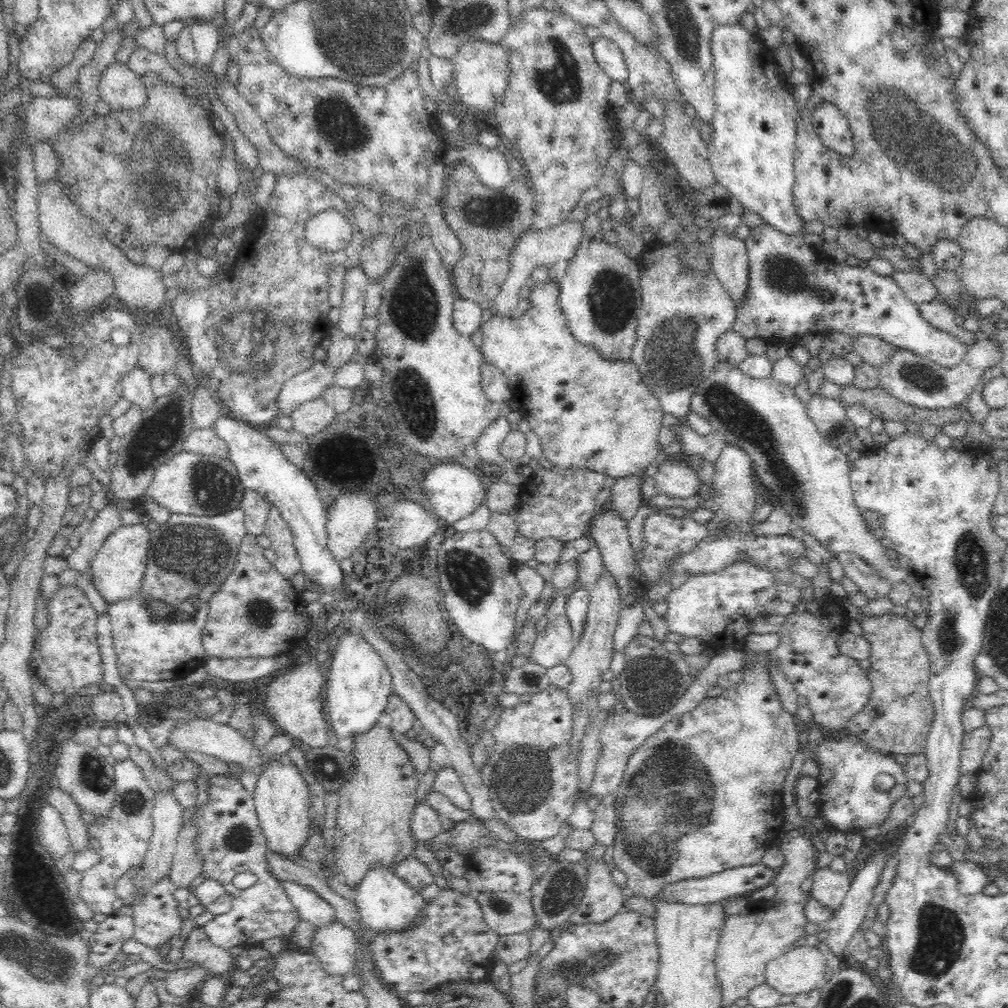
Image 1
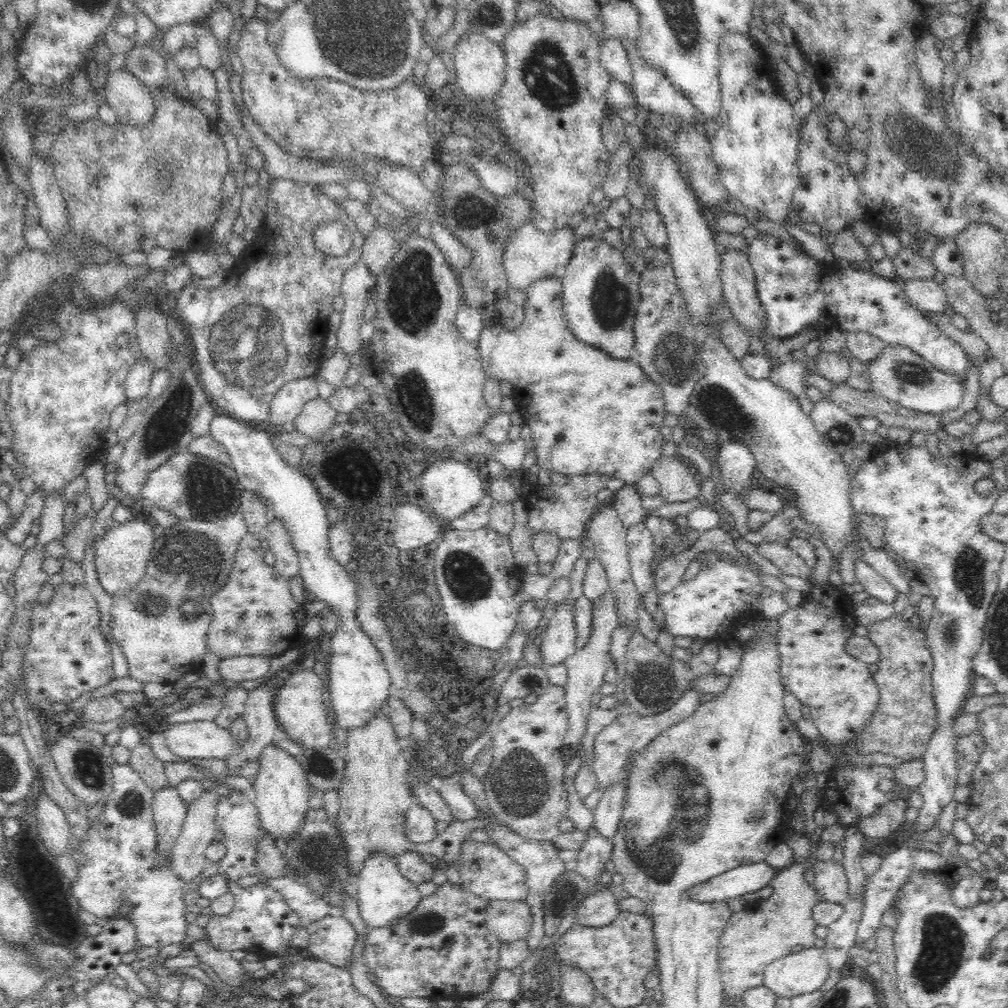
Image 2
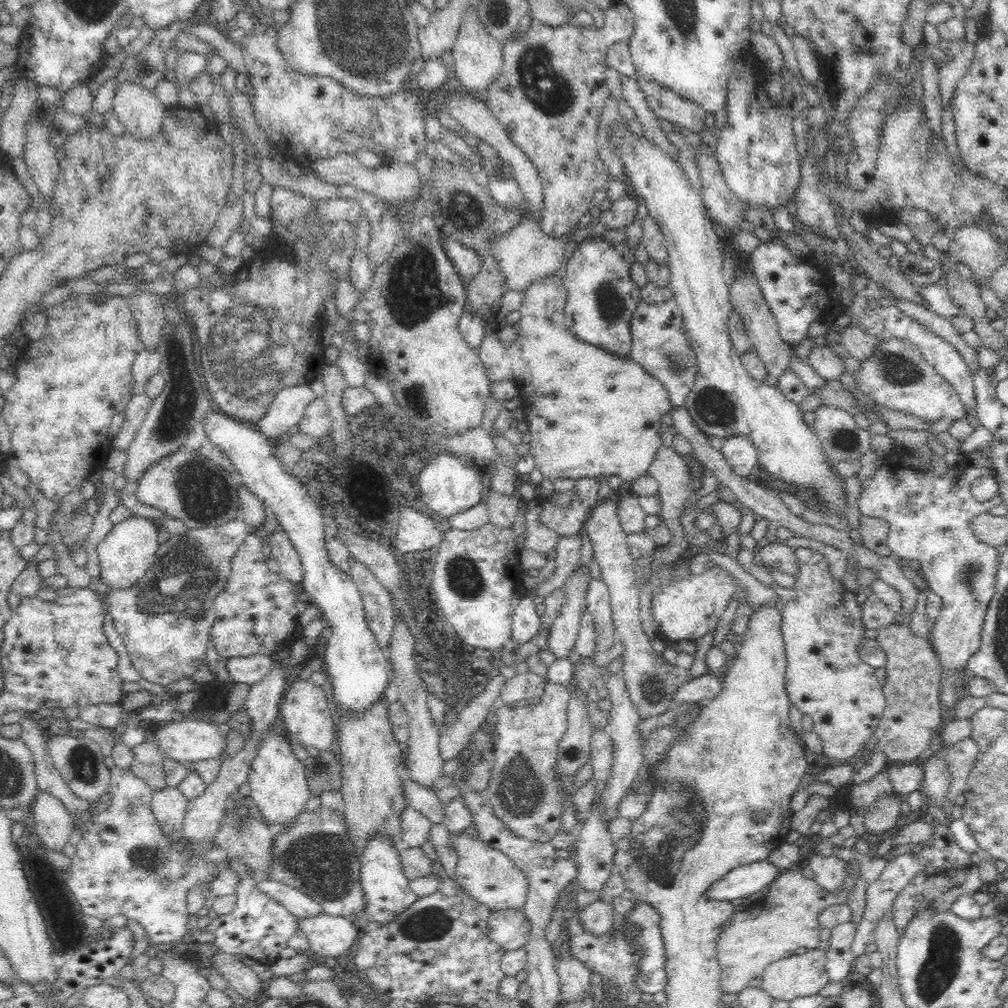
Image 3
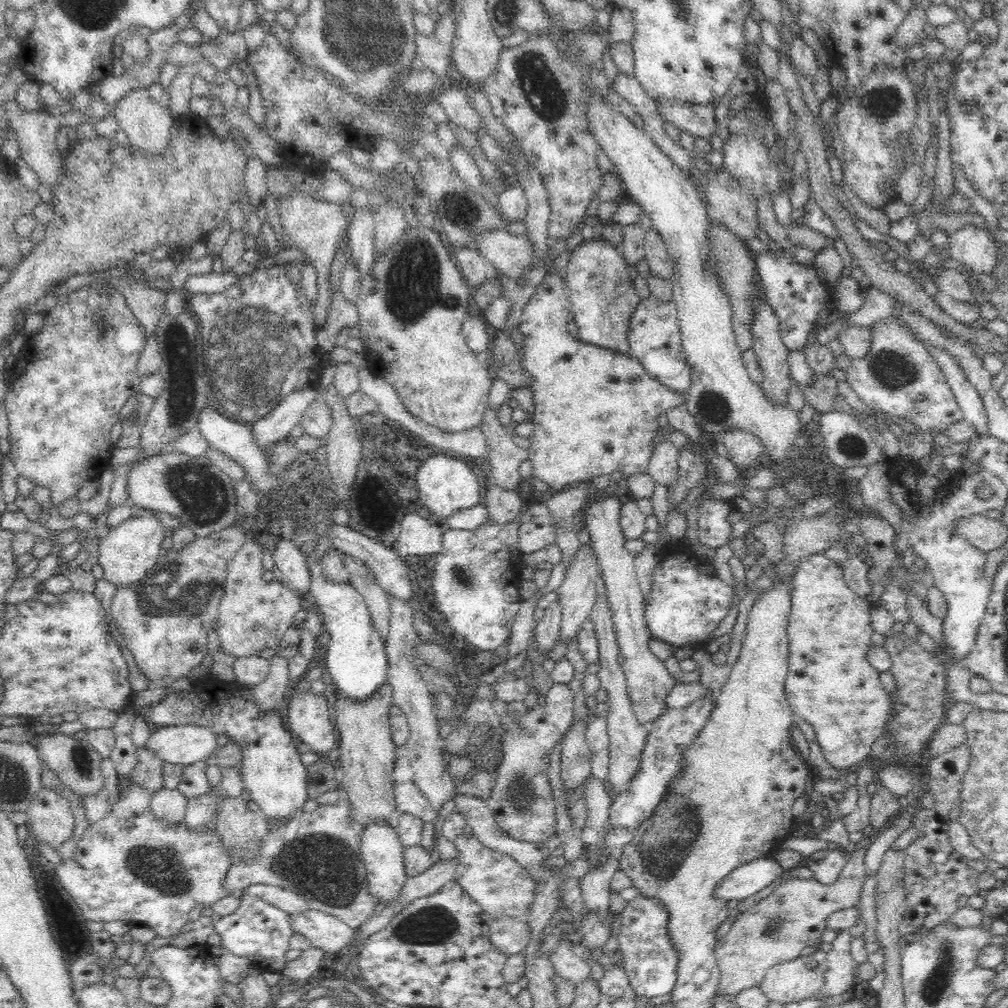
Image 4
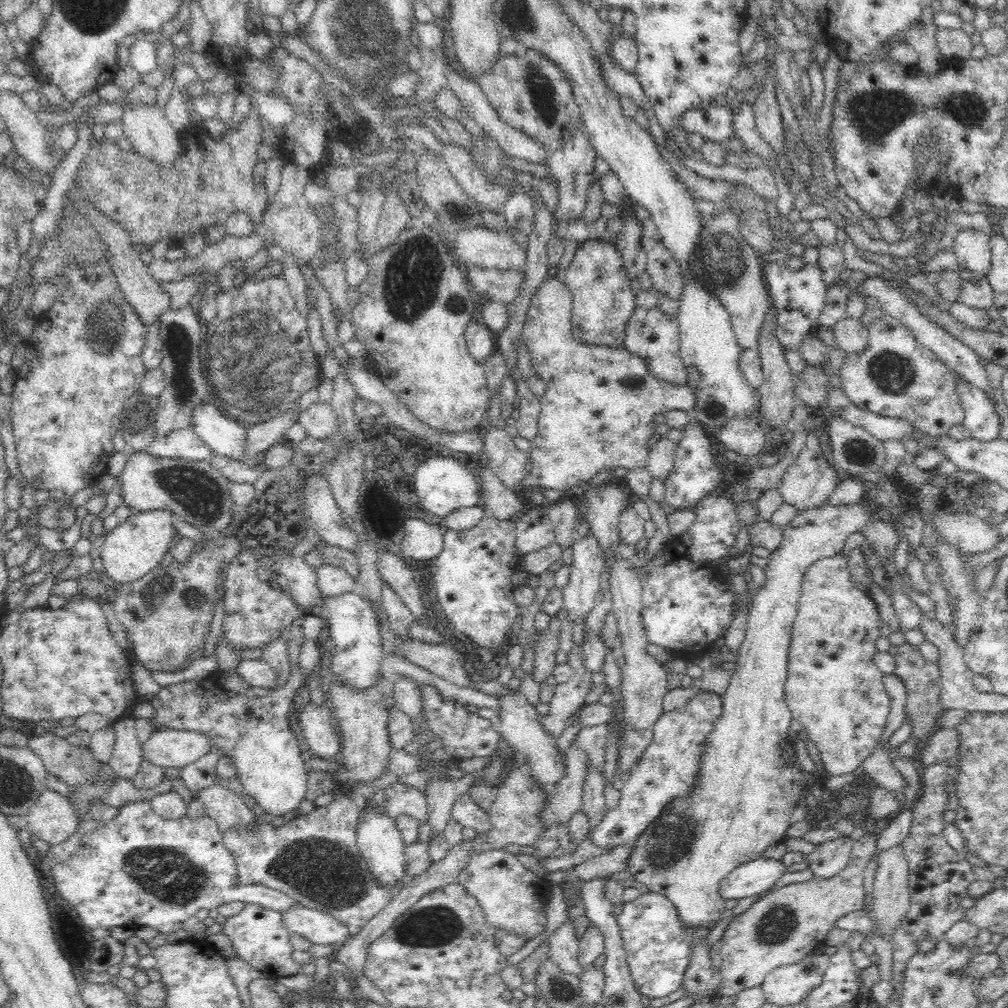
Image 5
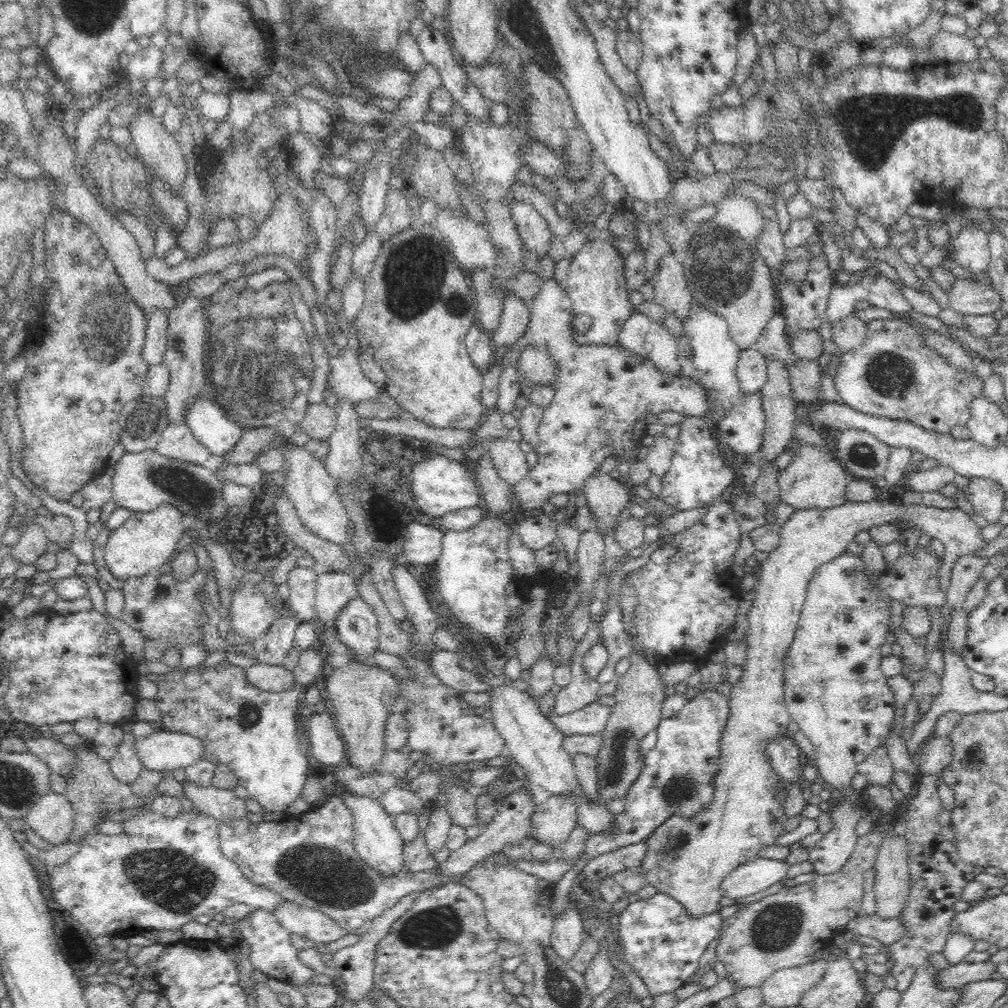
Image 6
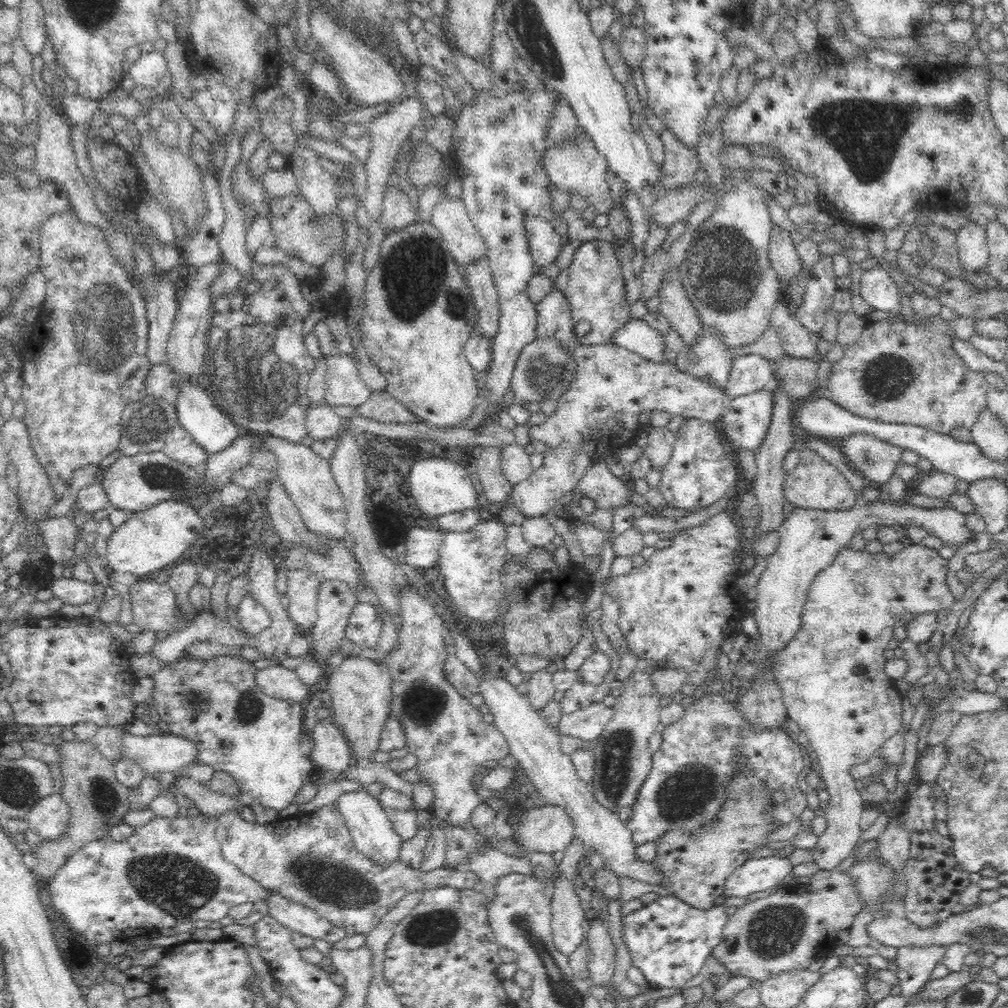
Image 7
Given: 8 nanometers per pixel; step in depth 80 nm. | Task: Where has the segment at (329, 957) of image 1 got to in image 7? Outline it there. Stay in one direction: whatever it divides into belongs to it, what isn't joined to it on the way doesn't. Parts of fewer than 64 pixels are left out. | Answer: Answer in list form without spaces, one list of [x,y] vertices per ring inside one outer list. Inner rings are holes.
[[[270,893],[266,898],[268,916],[280,925],[312,939],[323,939],[332,945],[347,937],[342,928],[328,923],[328,920],[319,918],[319,915],[310,908],[297,904],[278,894]]]

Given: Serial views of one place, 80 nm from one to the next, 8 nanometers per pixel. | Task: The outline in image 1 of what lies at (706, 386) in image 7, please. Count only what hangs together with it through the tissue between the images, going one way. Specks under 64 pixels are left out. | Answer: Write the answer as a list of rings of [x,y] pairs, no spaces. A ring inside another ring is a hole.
[[[549,278],[544,280],[544,282],[534,282],[534,288],[532,288],[532,292],[528,296],[528,304],[528,310],[519,319],[496,315],[488,322],[483,323],[480,328],[482,344],[480,344],[479,349],[481,350],[483,361],[486,361],[486,363],[504,374],[511,391],[511,402],[518,404],[524,420],[528,421],[531,431],[540,439],[542,456],[554,468],[560,468],[561,470],[587,469],[590,472],[598,472],[616,479],[630,478],[630,476],[639,476],[641,478],[645,475],[648,466],[659,456],[662,448],[659,443],[659,431],[663,427],[662,421],[665,413],[660,405],[660,400],[656,397],[656,393],[652,393],[652,390],[648,389],[648,386],[644,384],[641,372],[631,360],[606,360],[593,345],[584,344],[572,336],[559,305],[559,283],[556,280]]]

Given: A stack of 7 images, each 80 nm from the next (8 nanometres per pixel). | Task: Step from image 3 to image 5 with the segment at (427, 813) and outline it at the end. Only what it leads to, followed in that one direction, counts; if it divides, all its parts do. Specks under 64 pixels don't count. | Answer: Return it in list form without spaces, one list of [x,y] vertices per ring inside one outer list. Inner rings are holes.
[[[396,781],[385,791],[383,808],[385,813],[393,819],[408,814],[424,823],[427,820],[428,807],[422,792],[414,787],[408,787]]]

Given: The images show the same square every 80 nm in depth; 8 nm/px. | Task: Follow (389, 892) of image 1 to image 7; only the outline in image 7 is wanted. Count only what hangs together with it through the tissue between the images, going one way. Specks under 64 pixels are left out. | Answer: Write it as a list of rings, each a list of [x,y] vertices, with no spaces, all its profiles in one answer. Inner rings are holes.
[[[352,791],[342,793],[336,800],[338,811],[344,817],[344,825],[348,829],[350,838],[355,847],[364,855],[375,861],[377,865],[388,868],[392,860],[399,858],[402,840],[396,835],[388,812],[379,803],[379,800],[370,796],[366,791]]]

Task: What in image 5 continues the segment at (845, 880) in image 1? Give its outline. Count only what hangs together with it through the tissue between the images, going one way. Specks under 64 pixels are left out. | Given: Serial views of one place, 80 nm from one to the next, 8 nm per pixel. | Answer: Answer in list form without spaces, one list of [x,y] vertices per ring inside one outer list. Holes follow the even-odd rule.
[[[842,833],[841,836],[816,845],[805,856],[809,869],[815,877],[830,879],[839,874],[847,865],[855,840]]]

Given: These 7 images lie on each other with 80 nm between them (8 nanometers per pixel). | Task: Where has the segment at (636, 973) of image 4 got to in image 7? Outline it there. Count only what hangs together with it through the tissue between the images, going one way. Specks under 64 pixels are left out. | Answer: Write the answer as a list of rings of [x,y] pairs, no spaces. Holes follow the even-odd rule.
[[[672,896],[659,897],[623,920],[623,934],[632,964],[642,970],[650,987],[680,988],[706,964],[723,936],[729,918],[725,906],[698,909]]]

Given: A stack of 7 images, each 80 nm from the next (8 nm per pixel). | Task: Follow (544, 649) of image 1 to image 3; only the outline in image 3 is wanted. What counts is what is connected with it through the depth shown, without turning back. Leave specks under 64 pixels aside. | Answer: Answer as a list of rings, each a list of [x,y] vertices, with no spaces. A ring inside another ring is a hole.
[[[578,562],[562,584],[564,602],[547,638],[551,653],[557,659],[567,658],[573,651],[582,615],[587,610],[587,590],[591,580],[588,562]]]

